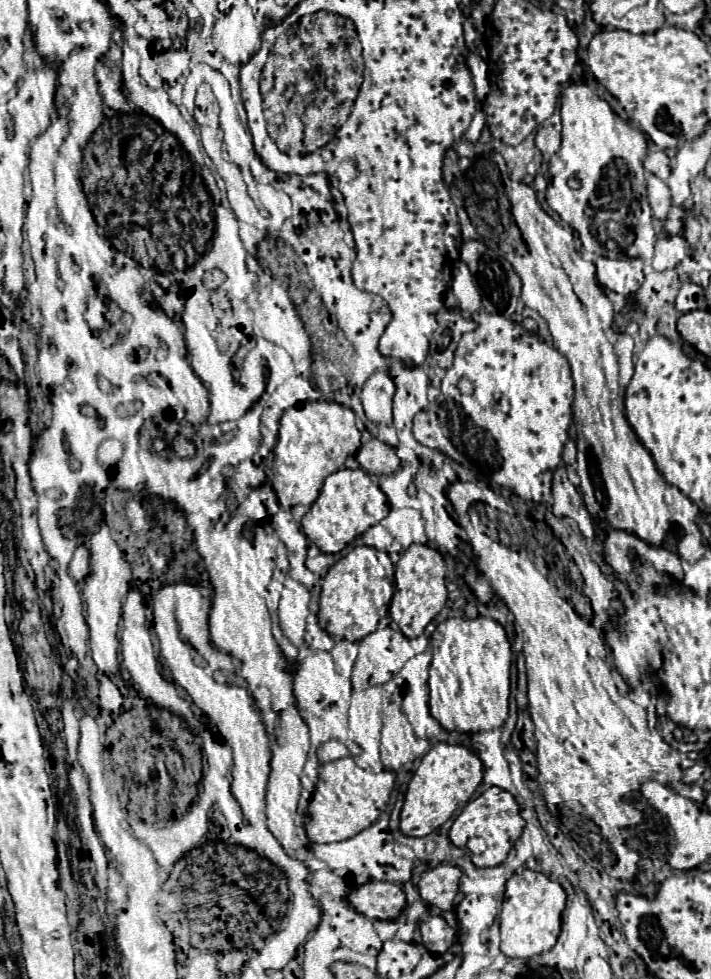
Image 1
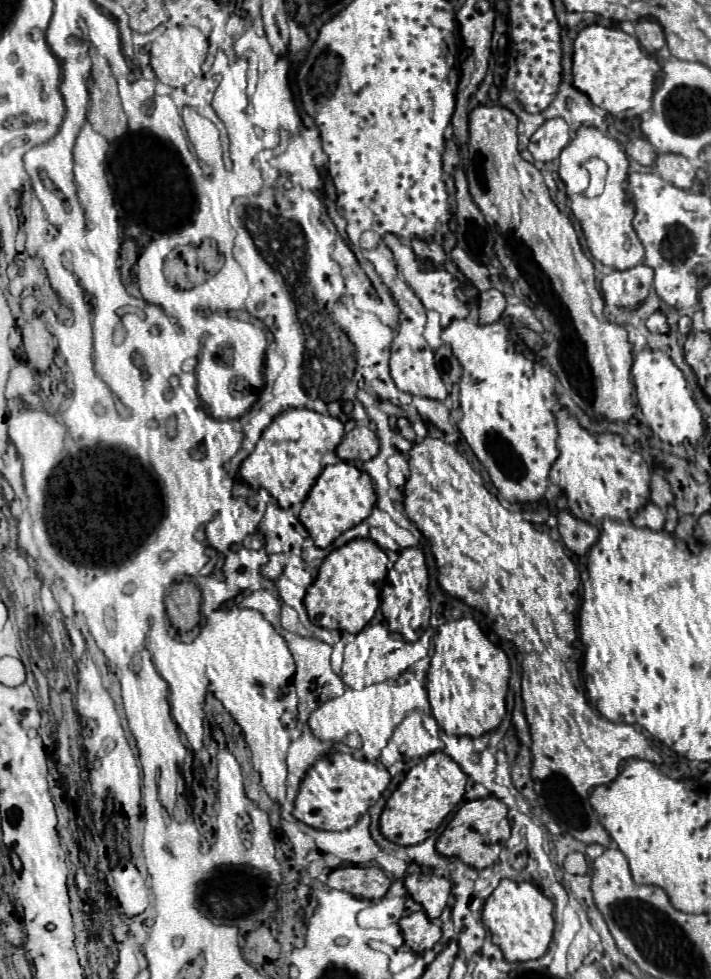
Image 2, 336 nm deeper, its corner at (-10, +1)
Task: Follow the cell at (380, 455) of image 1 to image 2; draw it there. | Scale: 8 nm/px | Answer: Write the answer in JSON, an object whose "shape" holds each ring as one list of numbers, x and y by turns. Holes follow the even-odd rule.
{"shape":[[356,427,346,433,344,441,338,445,336,455,344,461,368,461,378,455,378,437,368,427]]}

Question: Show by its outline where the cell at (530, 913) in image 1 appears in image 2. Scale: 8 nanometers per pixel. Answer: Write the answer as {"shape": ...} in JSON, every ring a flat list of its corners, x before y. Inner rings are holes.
{"shape":[[502,879,494,893,486,899,482,921,488,927,492,941,502,949,506,961,530,961,542,957,554,933,554,903,530,881]]}

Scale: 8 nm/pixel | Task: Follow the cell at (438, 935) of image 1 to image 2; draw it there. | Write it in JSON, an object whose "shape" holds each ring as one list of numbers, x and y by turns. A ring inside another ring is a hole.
{"shape":[[416,911,408,917,402,917,400,929,406,945,418,955,432,949,442,937,442,927,438,927,424,911]]}

